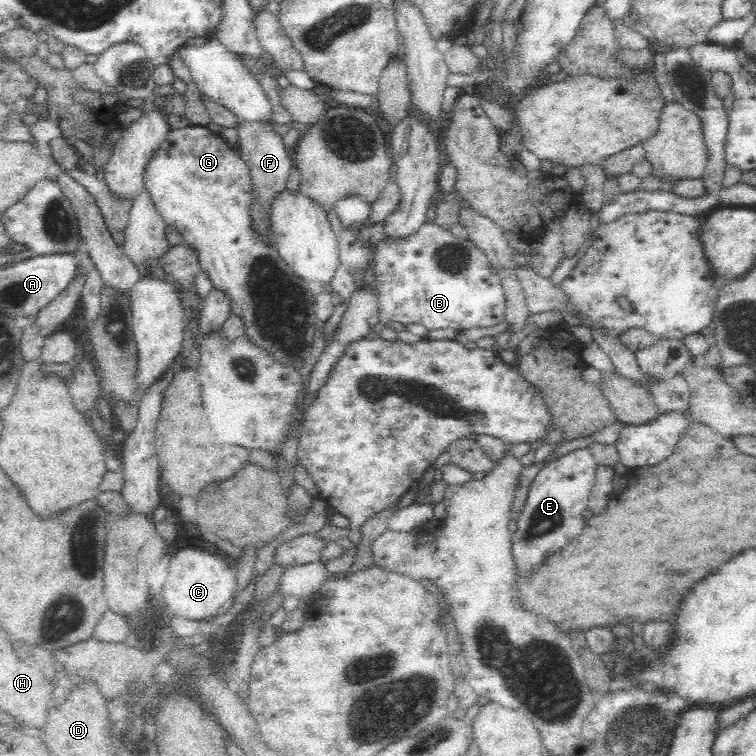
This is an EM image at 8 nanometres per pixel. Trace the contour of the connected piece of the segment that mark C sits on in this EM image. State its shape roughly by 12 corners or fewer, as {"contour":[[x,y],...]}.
{"contour":[[179,550],[161,595],[167,612],[202,620],[238,588],[214,554]]}

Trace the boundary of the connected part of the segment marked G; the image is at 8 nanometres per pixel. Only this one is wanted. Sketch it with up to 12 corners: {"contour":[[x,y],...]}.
{"contour":[[207,126],[144,168],[167,226],[252,342],[295,364],[315,292],[250,221],[249,167]]}

